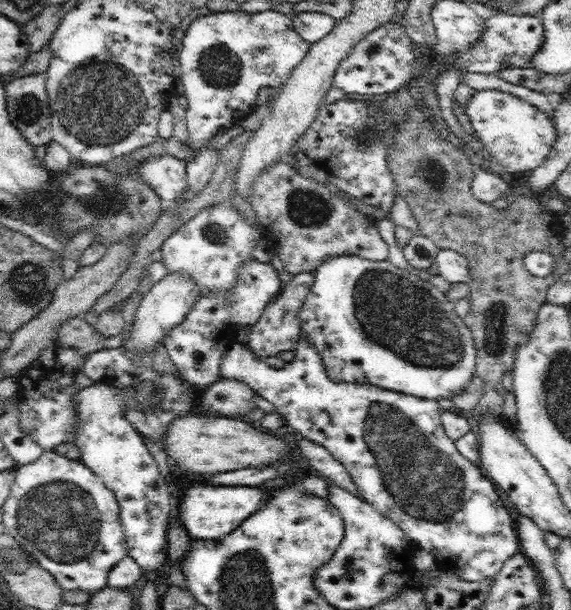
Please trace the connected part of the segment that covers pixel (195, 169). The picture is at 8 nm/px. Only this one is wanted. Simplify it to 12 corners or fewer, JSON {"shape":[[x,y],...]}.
{"shape":[[204,149],[186,163],[188,188],[199,194],[220,160],[220,150]]}

